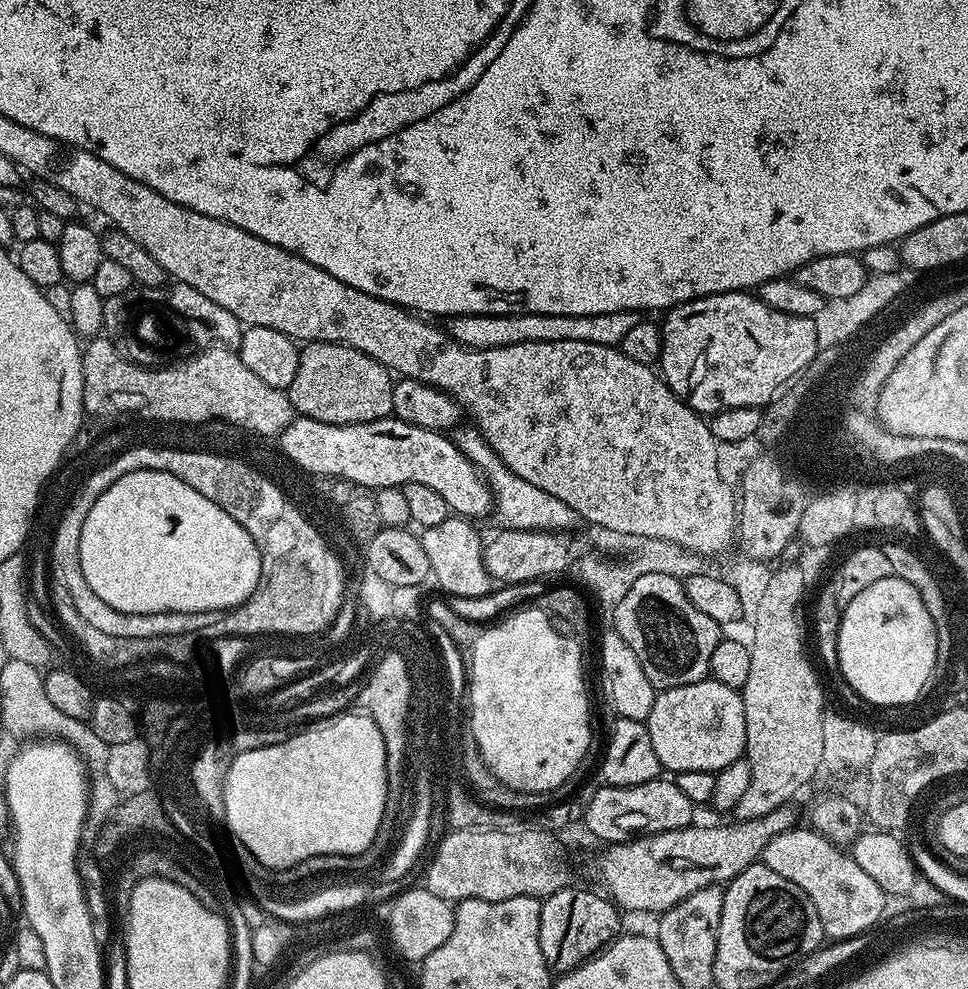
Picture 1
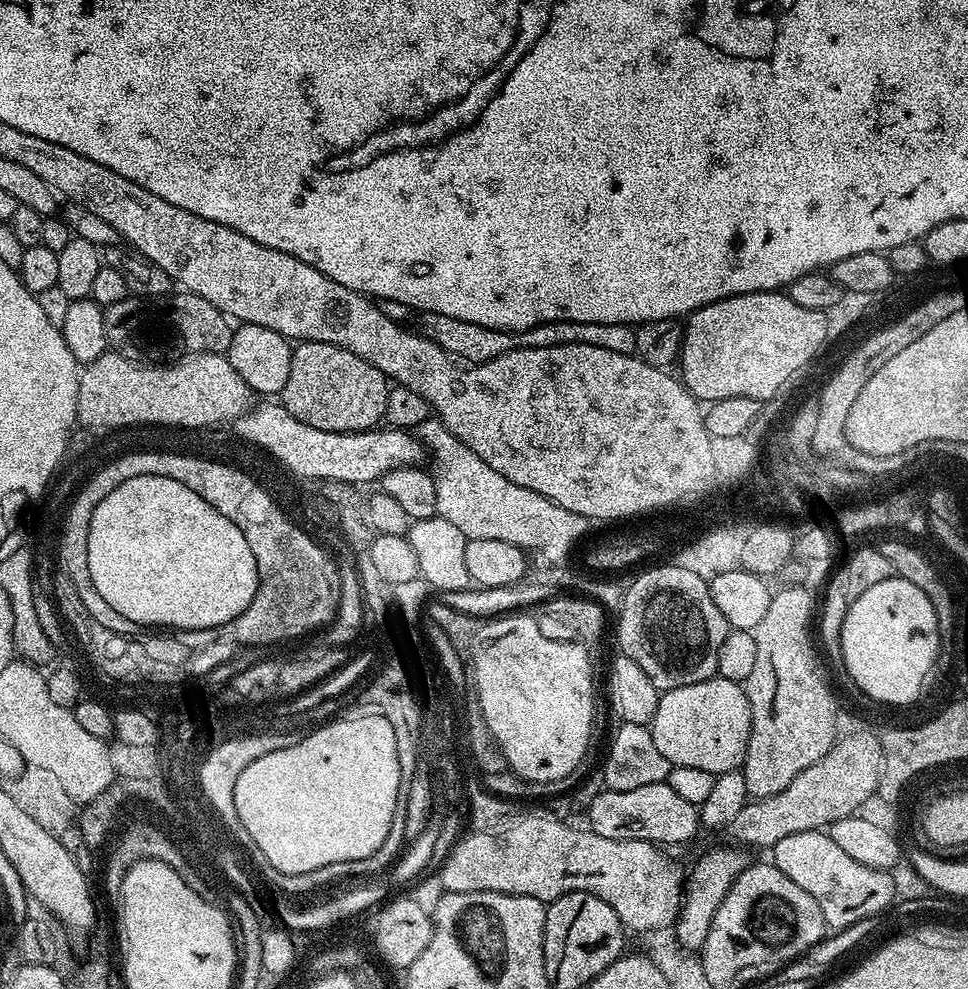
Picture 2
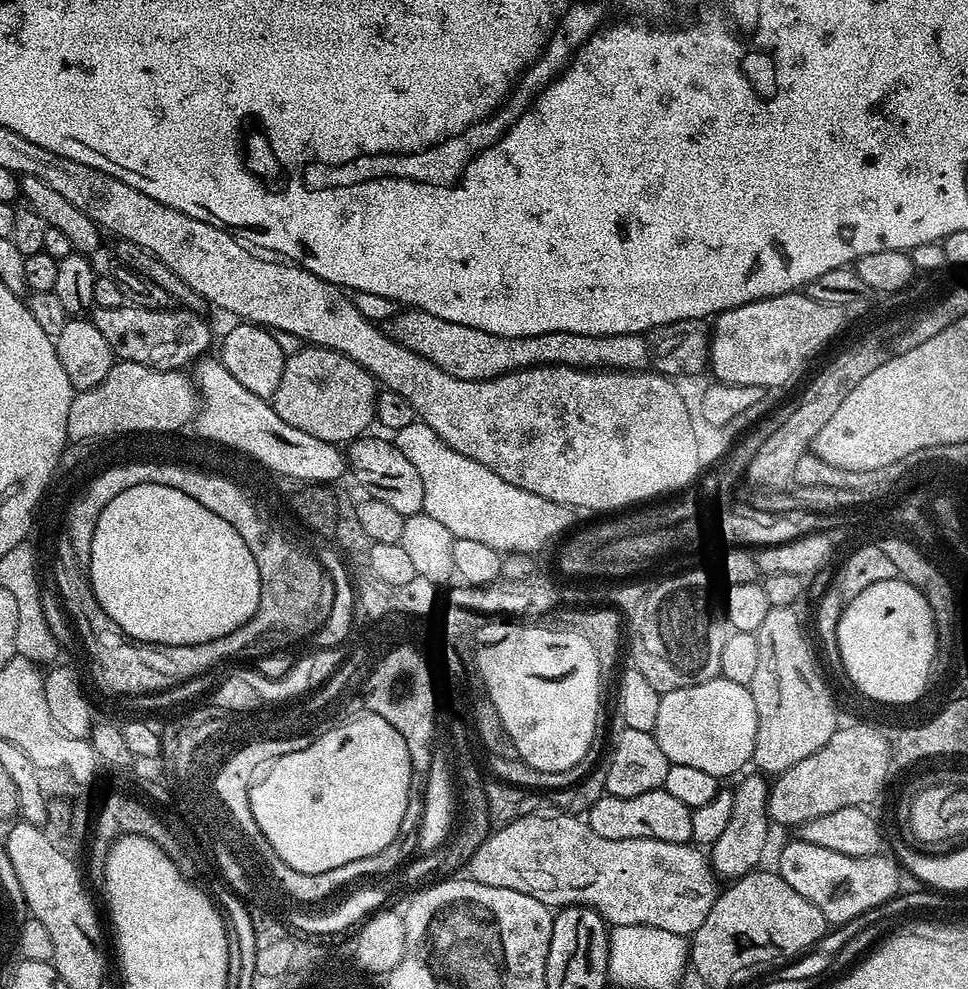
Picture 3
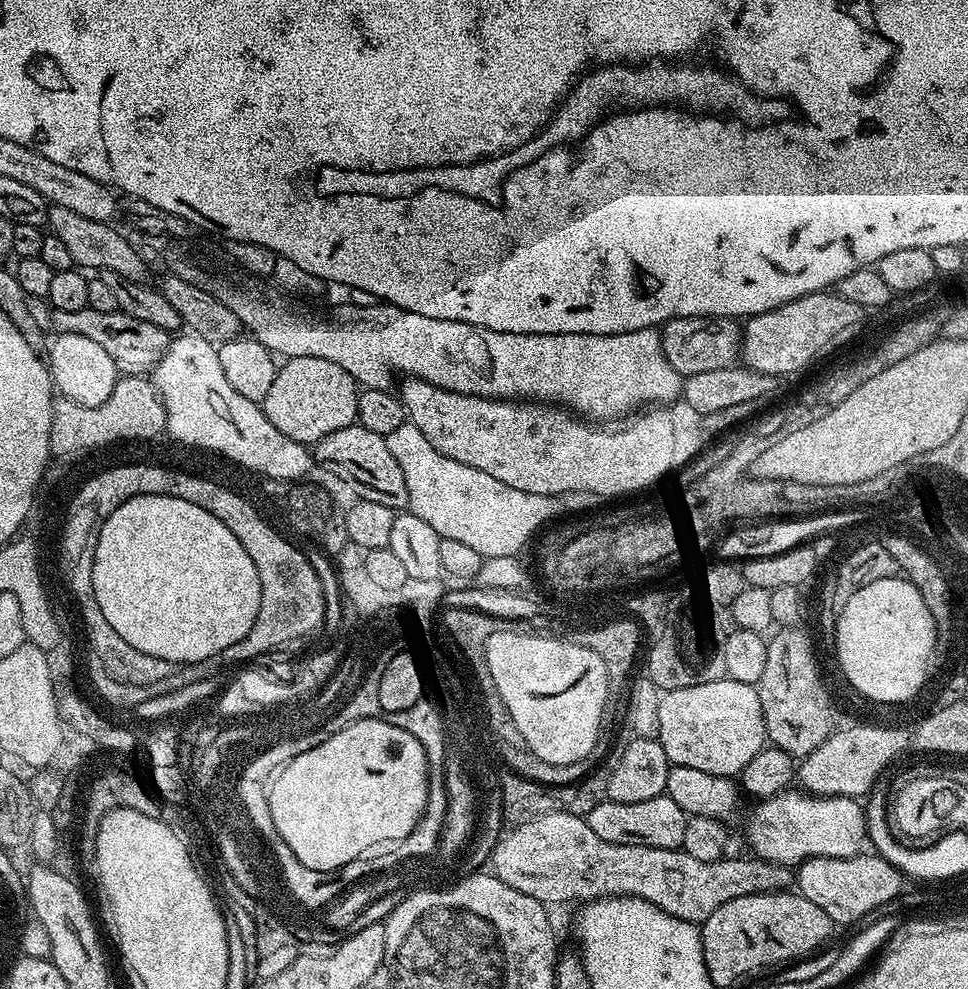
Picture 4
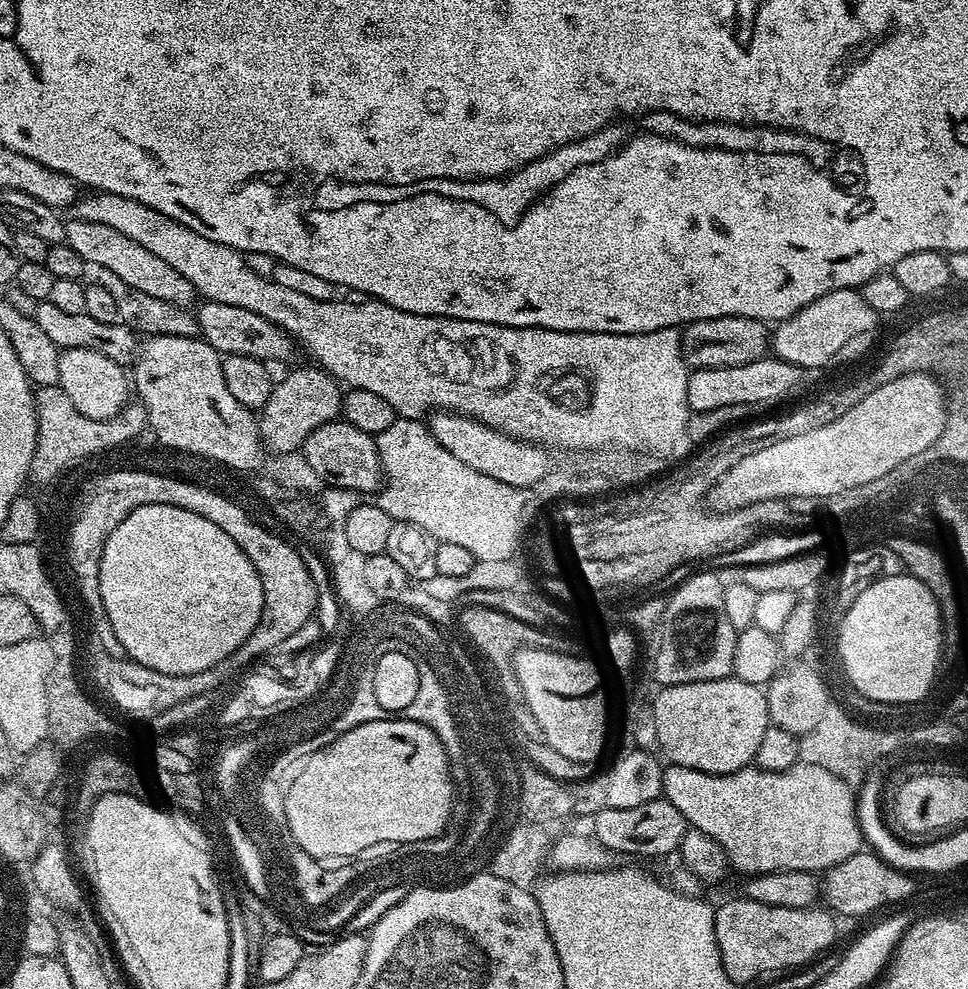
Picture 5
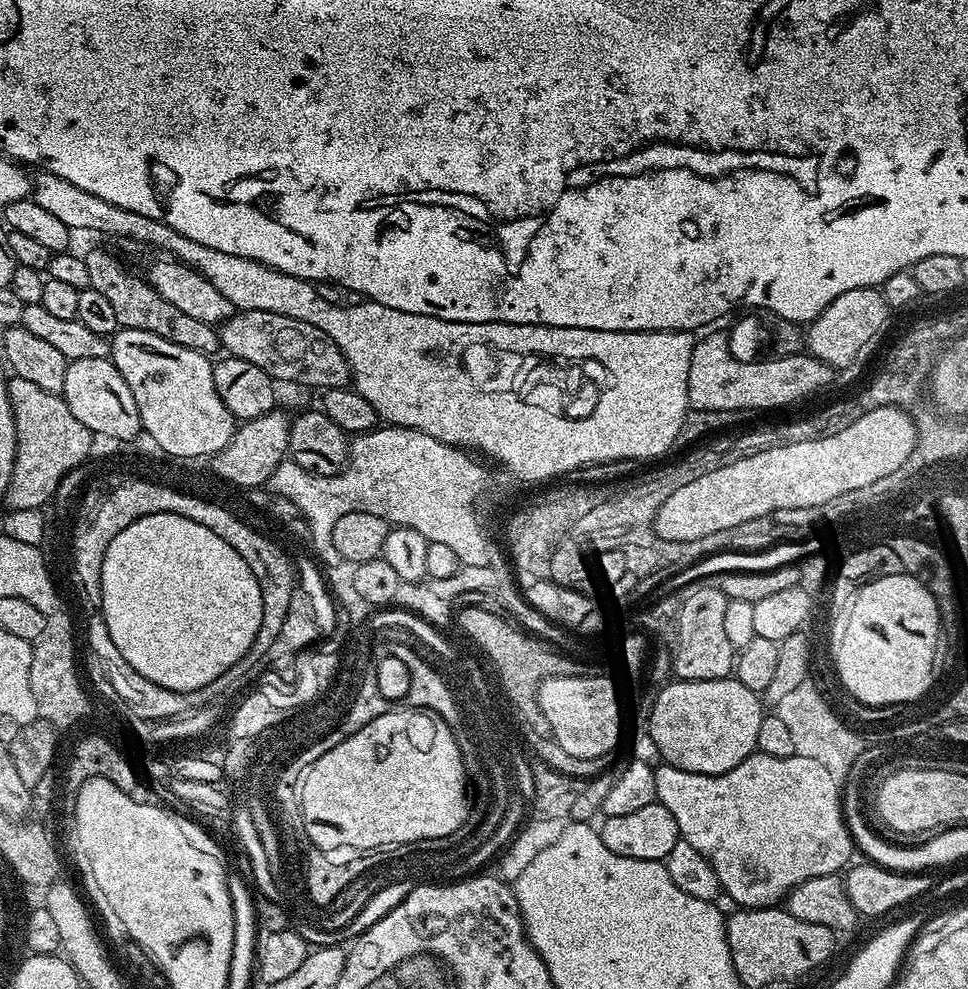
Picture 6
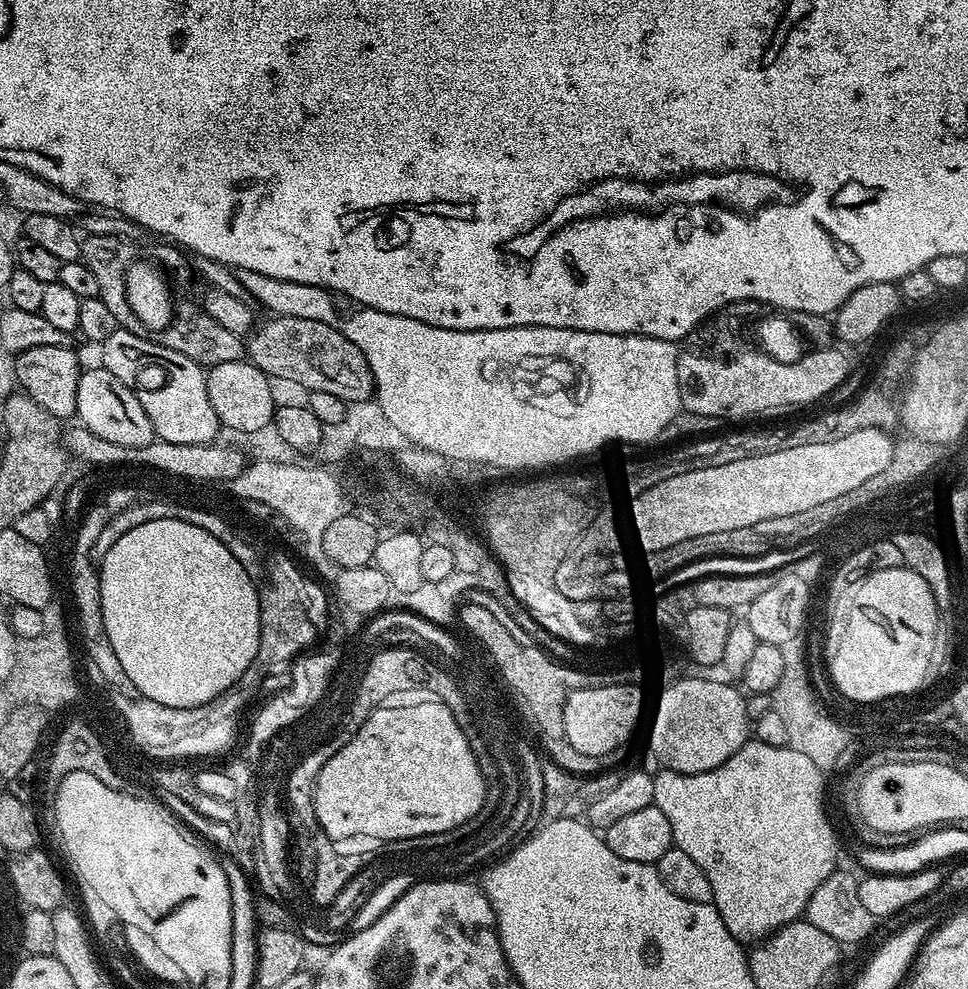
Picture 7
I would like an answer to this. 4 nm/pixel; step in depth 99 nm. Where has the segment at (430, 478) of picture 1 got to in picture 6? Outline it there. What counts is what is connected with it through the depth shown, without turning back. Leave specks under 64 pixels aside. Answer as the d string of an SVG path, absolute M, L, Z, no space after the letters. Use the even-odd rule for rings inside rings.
M120 328L110 340L110 359L118 374L126 378L130 394L134 394L141 429L156 436L156 440L160 440L160 444L170 452L210 452L224 444L229 432L236 431L237 421L230 410L226 410L222 398L218 398L218 390L214 390L213 361L205 353L197 352L195 348L183 348L181 344L146 330Z

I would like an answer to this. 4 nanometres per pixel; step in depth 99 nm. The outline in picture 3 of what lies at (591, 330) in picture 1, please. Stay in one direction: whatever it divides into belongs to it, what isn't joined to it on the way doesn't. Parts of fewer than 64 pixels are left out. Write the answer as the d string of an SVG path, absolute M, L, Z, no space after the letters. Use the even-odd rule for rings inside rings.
M418 308L400 310L392 320L390 335L402 346L414 350L414 354L422 354L422 358L446 370L446 374L454 374L463 380L493 380L504 372L530 368L533 364L568 364L572 368L597 370L640 370L649 363L648 345L643 335L587 336L551 332L511 340L498 334L486 334L486 330L474 330L474 326L446 322Z

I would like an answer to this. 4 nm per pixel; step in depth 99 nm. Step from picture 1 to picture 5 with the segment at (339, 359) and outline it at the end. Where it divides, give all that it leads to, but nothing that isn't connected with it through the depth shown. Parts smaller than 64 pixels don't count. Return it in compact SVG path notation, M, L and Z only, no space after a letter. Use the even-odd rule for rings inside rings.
M319 366L296 368L277 379L270 398L258 412L260 439L269 453L281 454L304 444L304 440L318 426L340 416L341 385Z

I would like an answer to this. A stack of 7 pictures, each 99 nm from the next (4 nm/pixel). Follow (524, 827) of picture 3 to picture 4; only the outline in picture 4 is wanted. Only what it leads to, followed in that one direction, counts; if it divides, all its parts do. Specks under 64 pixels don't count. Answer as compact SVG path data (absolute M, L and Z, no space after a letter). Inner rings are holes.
M551 812L528 823L515 825L496 843L490 858L493 873L508 886L522 894L529 894L536 901L548 906L560 902L587 902L604 899L608 896L637 896L674 918L682 918L697 926L704 923L722 902L730 898L746 898L746 894L759 892L783 892L794 884L794 872L787 864L774 864L771 860L731 860L725 858L714 862L702 862L699 858L690 858L682 850L674 848L651 848L650 846L623 846L603 841L590 829L585 817L565 812Z

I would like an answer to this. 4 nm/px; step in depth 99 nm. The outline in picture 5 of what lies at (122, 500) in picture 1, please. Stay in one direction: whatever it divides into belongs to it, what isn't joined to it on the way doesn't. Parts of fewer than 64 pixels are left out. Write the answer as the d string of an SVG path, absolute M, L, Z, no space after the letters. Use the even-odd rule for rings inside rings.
M146 505L134 510L109 534L100 561L104 563L104 600L120 639L155 668L191 676L209 669L245 642L262 614L262 578L242 554L242 546L214 522L178 506Z

